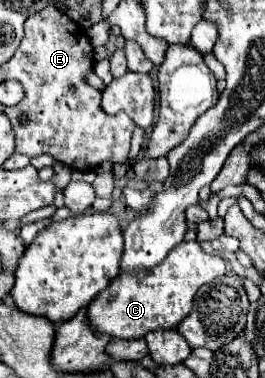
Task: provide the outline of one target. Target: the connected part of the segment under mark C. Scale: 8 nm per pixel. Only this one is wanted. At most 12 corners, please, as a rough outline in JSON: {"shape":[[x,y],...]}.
{"shape":[[181,241],[155,267],[117,275],[87,307],[121,339],[173,329],[219,255]]}

